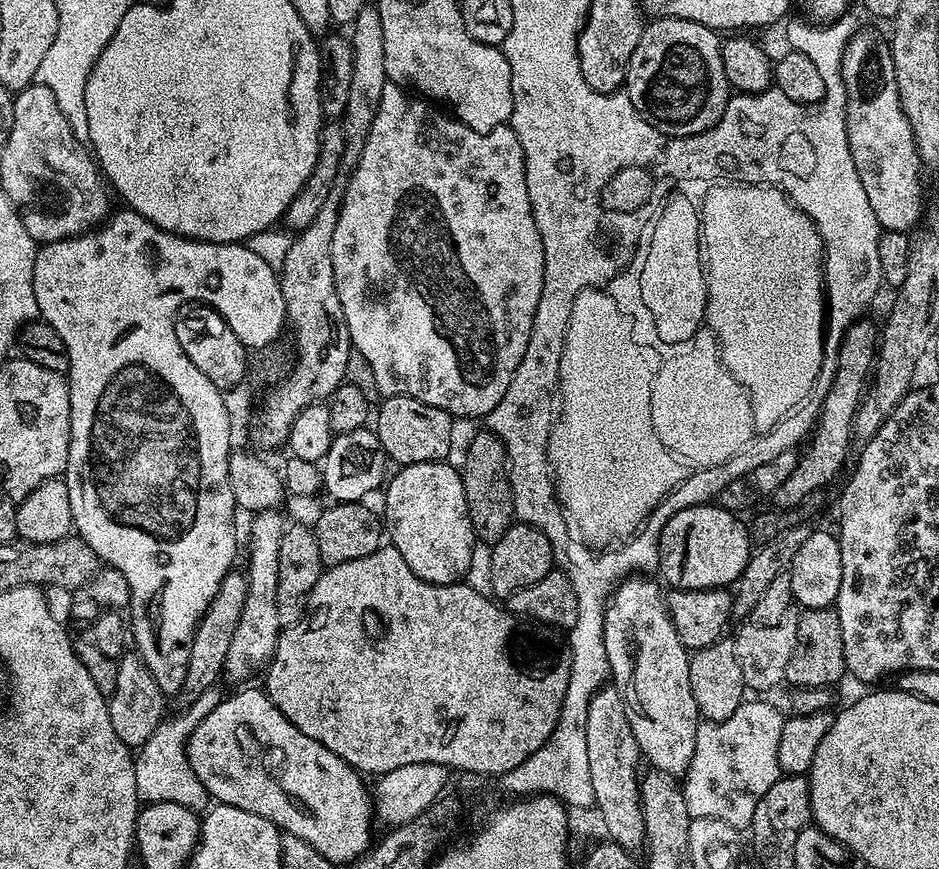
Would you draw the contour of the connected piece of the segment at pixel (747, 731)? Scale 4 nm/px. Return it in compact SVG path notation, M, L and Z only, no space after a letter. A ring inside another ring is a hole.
M745 699L730 718L698 726L694 756L682 780L687 812L692 817L720 818L735 828L747 829L759 799L780 779L778 742L786 716L764 700Z

